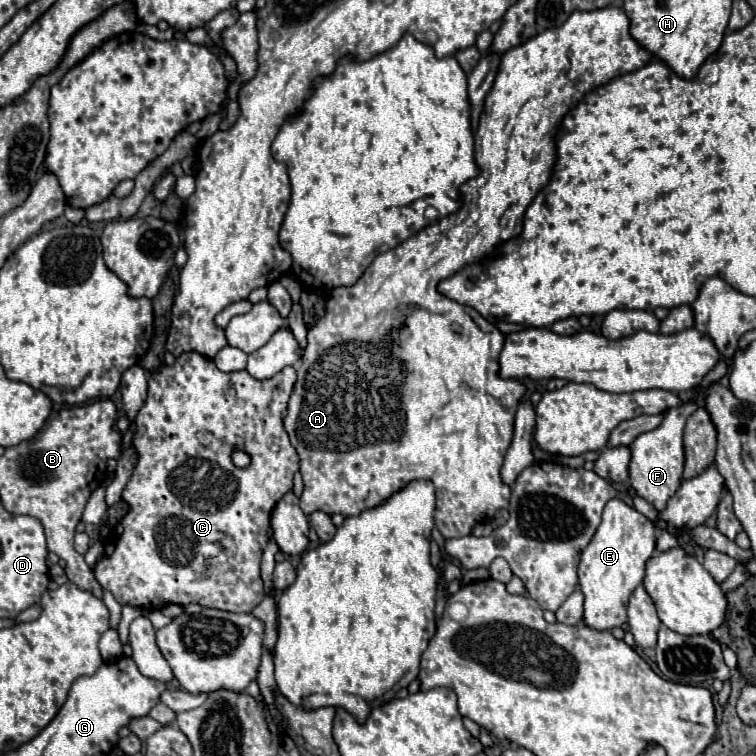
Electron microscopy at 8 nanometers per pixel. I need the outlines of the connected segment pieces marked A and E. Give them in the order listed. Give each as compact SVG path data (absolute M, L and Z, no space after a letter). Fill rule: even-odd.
M605 7L605 9L595 9L595 11L575 11L559 29L547 29L547 31L531 37L529 41L525 41L525 43L521 43L505 53L505 59L501 59L501 71L497 73L497 79L485 97L483 117L479 119L479 127L475 133L475 161L477 161L481 173L461 185L461 193L463 193L461 209L453 215L447 215L439 221L429 223L417 235L409 237L407 241L403 241L395 249L389 249L387 253L377 255L375 261L367 267L367 271L363 273L363 277L355 285L337 287L337 289L329 291L329 297L325 299L323 317L319 317L319 321L307 329L307 347L303 351L301 363L295 367L297 381L295 381L287 411L283 415L283 425L285 425L285 431L289 435L289 441L301 459L301 475L303 475L305 489L303 489L303 495L299 499L299 507L305 511L305 515L311 515L315 511L323 511L327 515L341 513L343 517L359 515L365 509L377 507L379 503L389 499L393 493L403 489L409 481L431 479L435 483L435 491L437 491L435 527L441 531L441 535L445 539L457 539L457 537L469 535L479 521L490 520L499 509L509 505L511 489L501 483L499 469L503 465L505 451L507 451L511 437L513 437L513 421L515 421L517 407L519 407L527 389L519 379L501 379L499 377L499 353L501 353L503 343L505 343L505 333L501 333L495 323L485 321L475 309L461 305L449 297L443 297L437 291L437 285L443 279L461 271L465 265L479 263L487 257L493 257L505 241L519 237L519 233L523 229L523 215L525 215L529 203L535 199L535 195L541 189L545 189L545 185L551 179L551 171L553 171L555 161L557 161L555 135L561 127L561 119L583 99L585 93L593 91L599 85L609 83L615 77L621 77L629 71L635 71L643 65L647 65L649 61L653 61L653 57L643 47L639 47L635 43L635 39L629 35L629 19L623 13L623 9L617 9L617 7ZM453 323L459 323L463 333L459 333L459 335L453 333L453 329L451 329Z
M613 497L603 509L603 521L597 527L591 543L581 553L579 585L585 593L585 623L597 631L621 627L627 621L627 601L633 589L643 581L645 563L655 551L655 525L627 505Z

